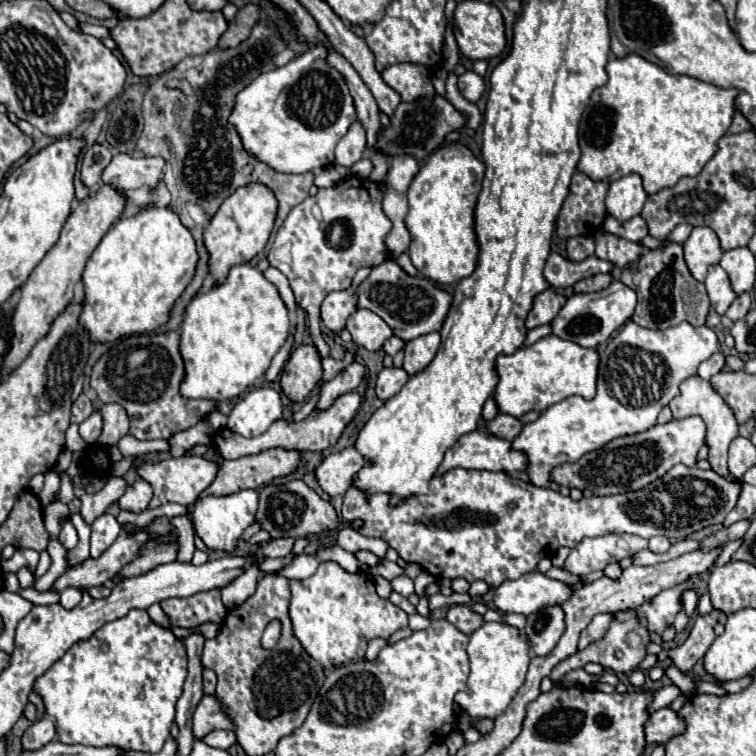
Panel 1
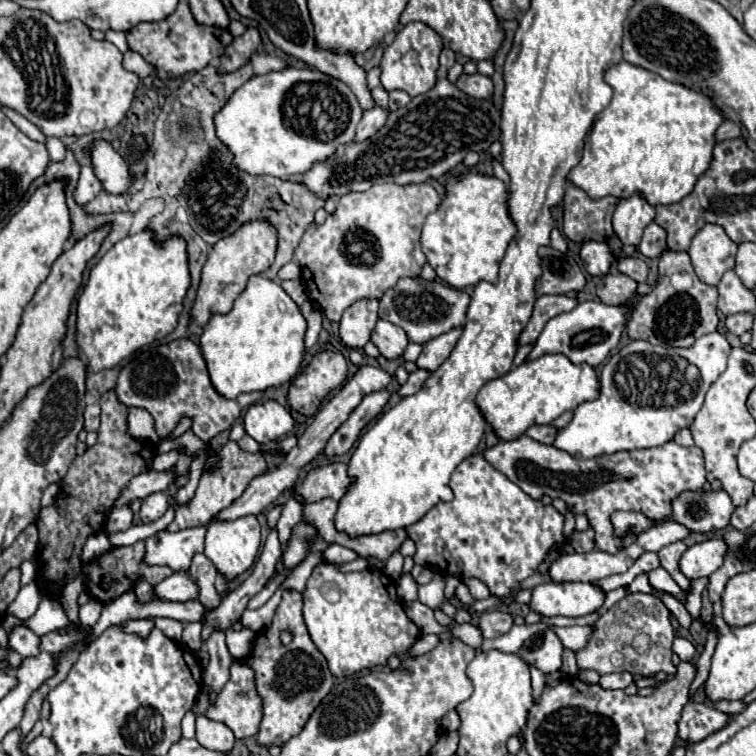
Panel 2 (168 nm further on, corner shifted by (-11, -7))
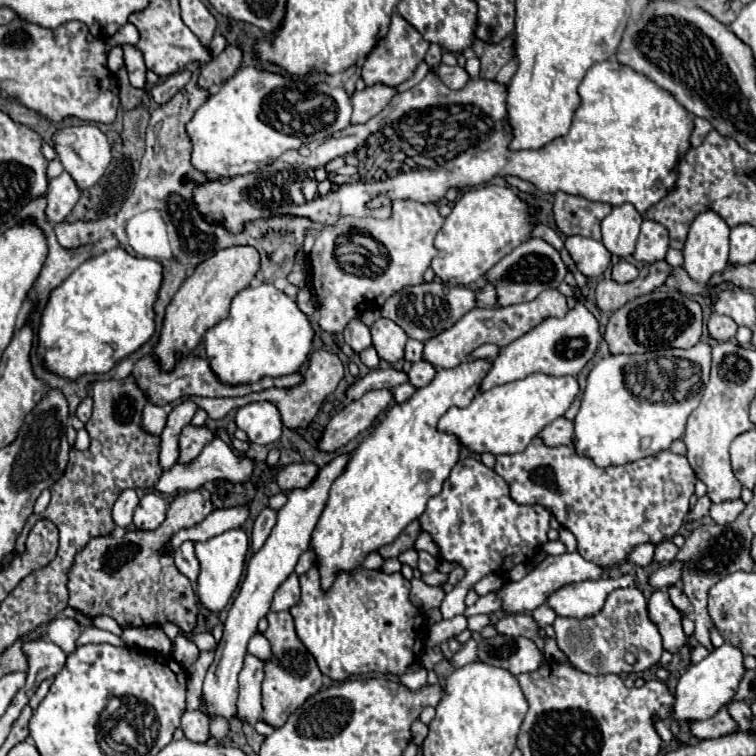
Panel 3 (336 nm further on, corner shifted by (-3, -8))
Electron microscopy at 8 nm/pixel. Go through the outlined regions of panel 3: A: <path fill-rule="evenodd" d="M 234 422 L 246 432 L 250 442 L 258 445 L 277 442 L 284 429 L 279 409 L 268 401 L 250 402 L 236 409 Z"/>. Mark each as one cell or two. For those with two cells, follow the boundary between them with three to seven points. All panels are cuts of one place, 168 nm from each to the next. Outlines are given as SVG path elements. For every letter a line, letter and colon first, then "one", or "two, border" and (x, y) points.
A: one

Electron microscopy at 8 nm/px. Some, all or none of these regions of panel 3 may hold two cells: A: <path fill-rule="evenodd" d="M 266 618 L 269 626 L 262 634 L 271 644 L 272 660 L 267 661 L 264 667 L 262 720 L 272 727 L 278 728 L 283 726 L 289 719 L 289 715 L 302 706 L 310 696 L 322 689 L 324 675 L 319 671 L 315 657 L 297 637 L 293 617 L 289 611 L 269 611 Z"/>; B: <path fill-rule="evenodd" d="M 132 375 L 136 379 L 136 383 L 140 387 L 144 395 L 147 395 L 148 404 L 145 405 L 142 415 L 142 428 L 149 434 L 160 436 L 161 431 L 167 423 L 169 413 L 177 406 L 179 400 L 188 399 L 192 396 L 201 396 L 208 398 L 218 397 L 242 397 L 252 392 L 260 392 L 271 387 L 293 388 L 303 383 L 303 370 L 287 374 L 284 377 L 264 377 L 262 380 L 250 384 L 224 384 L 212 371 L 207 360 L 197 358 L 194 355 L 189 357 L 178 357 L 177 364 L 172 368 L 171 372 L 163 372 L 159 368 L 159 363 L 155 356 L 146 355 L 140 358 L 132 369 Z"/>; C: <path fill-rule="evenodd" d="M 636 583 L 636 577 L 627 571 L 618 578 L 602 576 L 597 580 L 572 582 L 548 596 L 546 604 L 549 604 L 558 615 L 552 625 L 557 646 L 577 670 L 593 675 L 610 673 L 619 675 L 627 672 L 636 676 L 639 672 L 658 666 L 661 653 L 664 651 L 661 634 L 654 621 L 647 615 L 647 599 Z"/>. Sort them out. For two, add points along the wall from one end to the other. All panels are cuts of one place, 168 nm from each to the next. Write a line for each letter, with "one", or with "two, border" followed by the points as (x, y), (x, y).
A: one
B: two, border (178, 401), (173, 400), (162, 405), (148, 402)
C: two, border (636, 586), (617, 587), (605, 599), (602, 607), (593, 615), (582, 618), (558, 616)

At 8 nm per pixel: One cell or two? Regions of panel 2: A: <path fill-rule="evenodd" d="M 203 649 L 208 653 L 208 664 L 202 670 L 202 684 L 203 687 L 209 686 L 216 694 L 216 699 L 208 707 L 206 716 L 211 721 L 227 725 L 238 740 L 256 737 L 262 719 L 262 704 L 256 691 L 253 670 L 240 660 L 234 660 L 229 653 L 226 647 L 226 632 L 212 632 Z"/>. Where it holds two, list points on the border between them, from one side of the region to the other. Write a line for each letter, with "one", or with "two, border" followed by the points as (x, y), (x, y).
A: two, border (234, 660), (229, 667), (229, 677), (218, 694)

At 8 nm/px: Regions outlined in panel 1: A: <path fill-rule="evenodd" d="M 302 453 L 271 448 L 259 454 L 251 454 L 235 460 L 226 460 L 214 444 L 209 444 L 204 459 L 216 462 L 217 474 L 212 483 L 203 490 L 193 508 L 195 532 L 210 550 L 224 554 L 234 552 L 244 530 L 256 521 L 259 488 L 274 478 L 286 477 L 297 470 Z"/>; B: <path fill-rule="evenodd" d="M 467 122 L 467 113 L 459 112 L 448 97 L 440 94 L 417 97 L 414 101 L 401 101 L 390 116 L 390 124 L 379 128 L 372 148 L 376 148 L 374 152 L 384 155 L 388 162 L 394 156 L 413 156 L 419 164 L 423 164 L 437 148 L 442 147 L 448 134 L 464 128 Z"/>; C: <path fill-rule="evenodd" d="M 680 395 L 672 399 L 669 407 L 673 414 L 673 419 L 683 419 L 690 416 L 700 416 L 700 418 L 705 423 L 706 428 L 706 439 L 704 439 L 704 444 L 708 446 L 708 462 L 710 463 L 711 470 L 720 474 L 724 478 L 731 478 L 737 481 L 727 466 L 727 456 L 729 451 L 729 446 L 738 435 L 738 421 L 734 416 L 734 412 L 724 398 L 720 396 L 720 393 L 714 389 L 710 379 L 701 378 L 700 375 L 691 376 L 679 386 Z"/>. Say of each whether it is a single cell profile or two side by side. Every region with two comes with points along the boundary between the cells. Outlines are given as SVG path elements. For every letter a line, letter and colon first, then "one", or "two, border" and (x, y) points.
A: two, border (257, 492), (250, 488), (240, 489), (227, 495), (205, 495), (199, 499)
B: one
C: one

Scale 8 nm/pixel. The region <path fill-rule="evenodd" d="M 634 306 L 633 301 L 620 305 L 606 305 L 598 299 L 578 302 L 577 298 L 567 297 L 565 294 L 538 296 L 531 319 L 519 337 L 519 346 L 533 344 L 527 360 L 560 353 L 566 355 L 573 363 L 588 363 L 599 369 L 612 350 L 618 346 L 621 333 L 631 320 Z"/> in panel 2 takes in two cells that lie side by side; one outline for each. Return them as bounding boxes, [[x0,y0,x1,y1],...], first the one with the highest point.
[[519,294,577,346],[527,299,634,369]]

